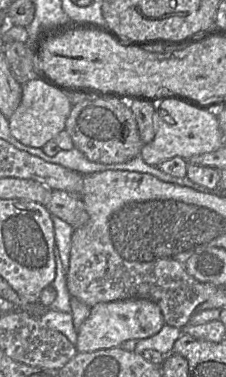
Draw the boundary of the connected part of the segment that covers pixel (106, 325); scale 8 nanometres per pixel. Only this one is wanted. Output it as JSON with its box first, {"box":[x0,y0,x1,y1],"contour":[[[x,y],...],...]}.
{"box":[78,299,165,352],"contour":[[[126,299],[98,303],[90,308],[89,317],[78,330],[78,352],[94,352],[101,349],[119,347],[128,340],[140,340],[152,337],[165,325],[159,306],[148,299]]]}

